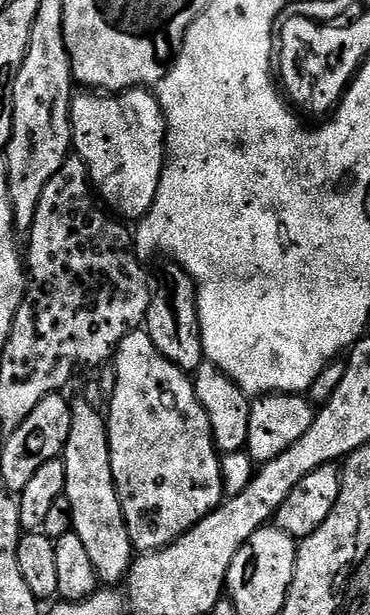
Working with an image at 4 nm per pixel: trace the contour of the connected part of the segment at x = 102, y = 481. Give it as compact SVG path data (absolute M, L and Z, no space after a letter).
M84 400L72 403L71 432L67 436L63 451L67 472L63 497L71 500L72 533L77 534L79 540L83 540L83 548L87 548L87 557L95 568L98 583L117 584L128 575L135 551L131 536L127 532L123 508L117 499L117 489L111 472L107 418L97 409L94 403Z

